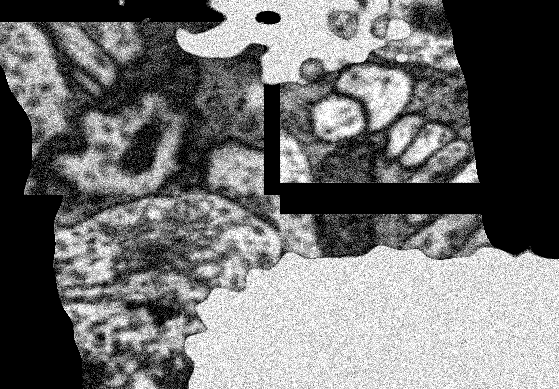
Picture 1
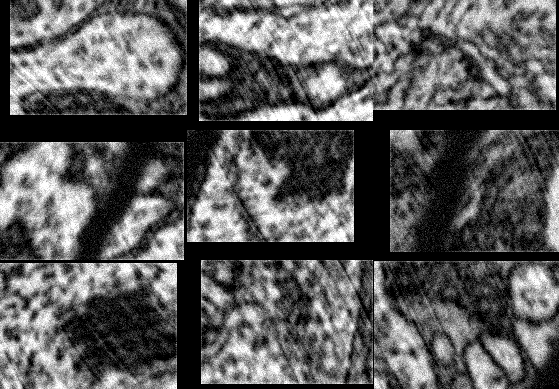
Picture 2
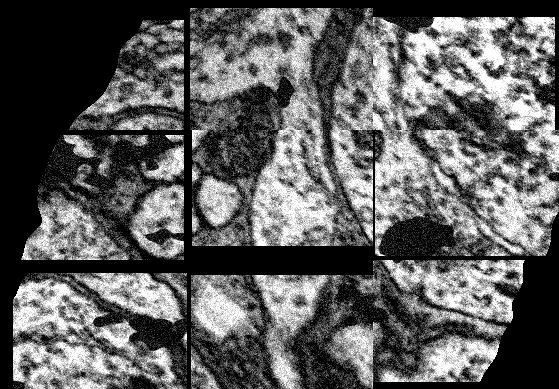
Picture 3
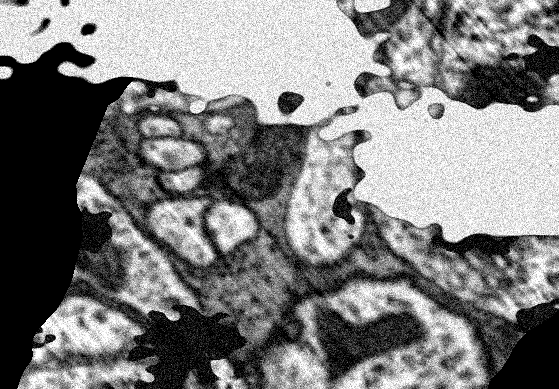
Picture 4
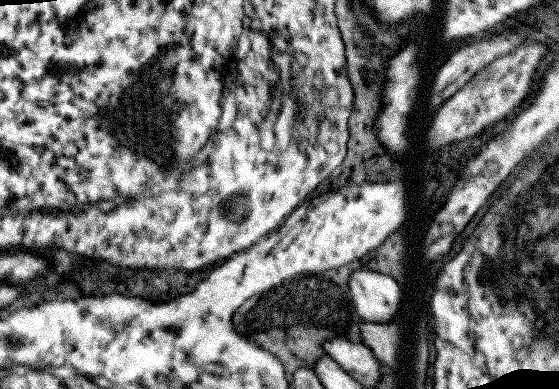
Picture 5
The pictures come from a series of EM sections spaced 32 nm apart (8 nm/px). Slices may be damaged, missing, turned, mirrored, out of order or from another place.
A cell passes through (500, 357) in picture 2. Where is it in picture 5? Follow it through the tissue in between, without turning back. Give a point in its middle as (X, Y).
(356, 359)

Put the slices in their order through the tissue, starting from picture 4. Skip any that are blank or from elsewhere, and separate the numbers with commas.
4, 2, 1, 5, 3

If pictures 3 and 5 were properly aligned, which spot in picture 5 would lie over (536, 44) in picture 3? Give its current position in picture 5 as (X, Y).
(15, 100)

